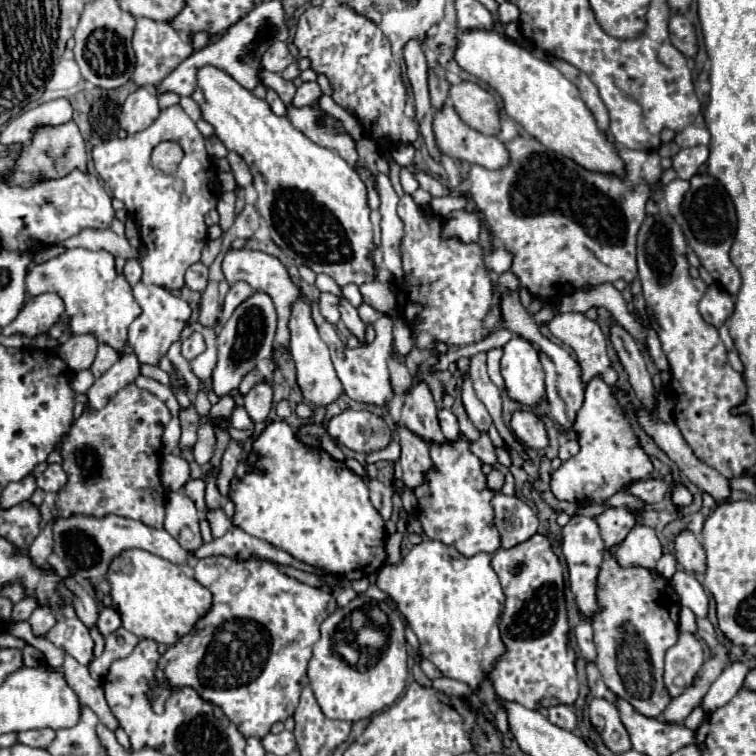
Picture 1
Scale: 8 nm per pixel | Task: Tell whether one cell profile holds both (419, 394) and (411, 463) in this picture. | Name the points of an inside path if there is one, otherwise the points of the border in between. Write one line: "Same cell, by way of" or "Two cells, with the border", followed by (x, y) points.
Two cells, with the border (398, 423), (402, 424), (404, 427), (407, 427), (410, 431), (412, 431), (412, 433), (416, 433), (416, 435), (419, 435), (427, 444), (429, 444)

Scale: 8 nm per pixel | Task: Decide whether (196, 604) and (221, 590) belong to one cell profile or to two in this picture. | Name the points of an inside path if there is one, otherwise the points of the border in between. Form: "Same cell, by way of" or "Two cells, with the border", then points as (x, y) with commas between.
Two cells, with the border (168, 648), (176, 645), (188, 633), (192, 633), (196, 623), (212, 608), (212, 593), (203, 585), (200, 585), (193, 575)

